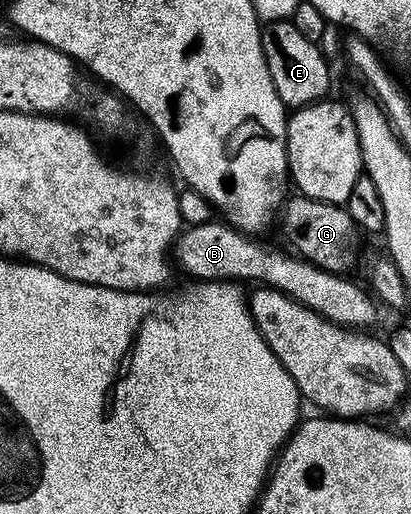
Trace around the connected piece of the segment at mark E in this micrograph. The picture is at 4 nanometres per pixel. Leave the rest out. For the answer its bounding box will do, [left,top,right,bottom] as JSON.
[262,19,331,107]

